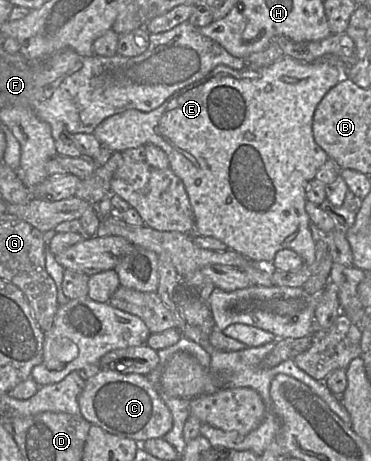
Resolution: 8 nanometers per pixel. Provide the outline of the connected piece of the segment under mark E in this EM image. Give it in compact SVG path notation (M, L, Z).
M288 56L283 57L269 66L260 68L245 67L236 70L221 64L216 66L200 80L174 93L161 106L150 112L129 109L104 119L95 128L93 135L103 147L108 147L119 152L147 144L154 144L161 148L168 157L169 168L182 180L185 186L194 212L194 231L197 235L216 238L223 242L228 249L241 254L254 263L271 265L278 251L290 249L297 253L307 265L312 266L316 258L317 238L324 234L317 231L306 212L306 190L310 181L313 181L315 178L318 170L329 160L326 152L314 139L312 130L313 116L325 94L343 79L342 68L338 68L329 63L304 62Z

